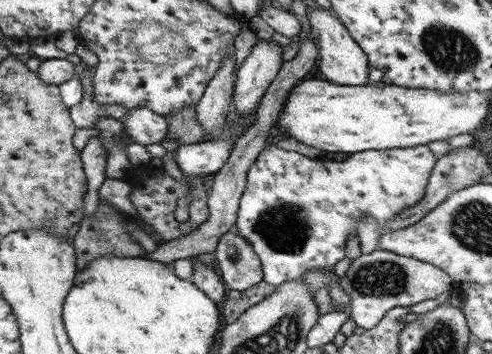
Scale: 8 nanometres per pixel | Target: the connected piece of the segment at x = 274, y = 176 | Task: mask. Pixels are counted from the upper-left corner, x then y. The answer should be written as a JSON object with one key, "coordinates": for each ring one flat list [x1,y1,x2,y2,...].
{"coordinates":[[267,144,248,170,233,231,253,245,262,264,265,282,276,287,282,282,299,279,309,270,332,268,343,260,347,238,357,234,357,224,363,216,373,216,377,226,384,228,403,210,417,205,426,194,436,164,437,158,430,147,421,144,411,148,354,152,342,161,326,157,310,159]]}

